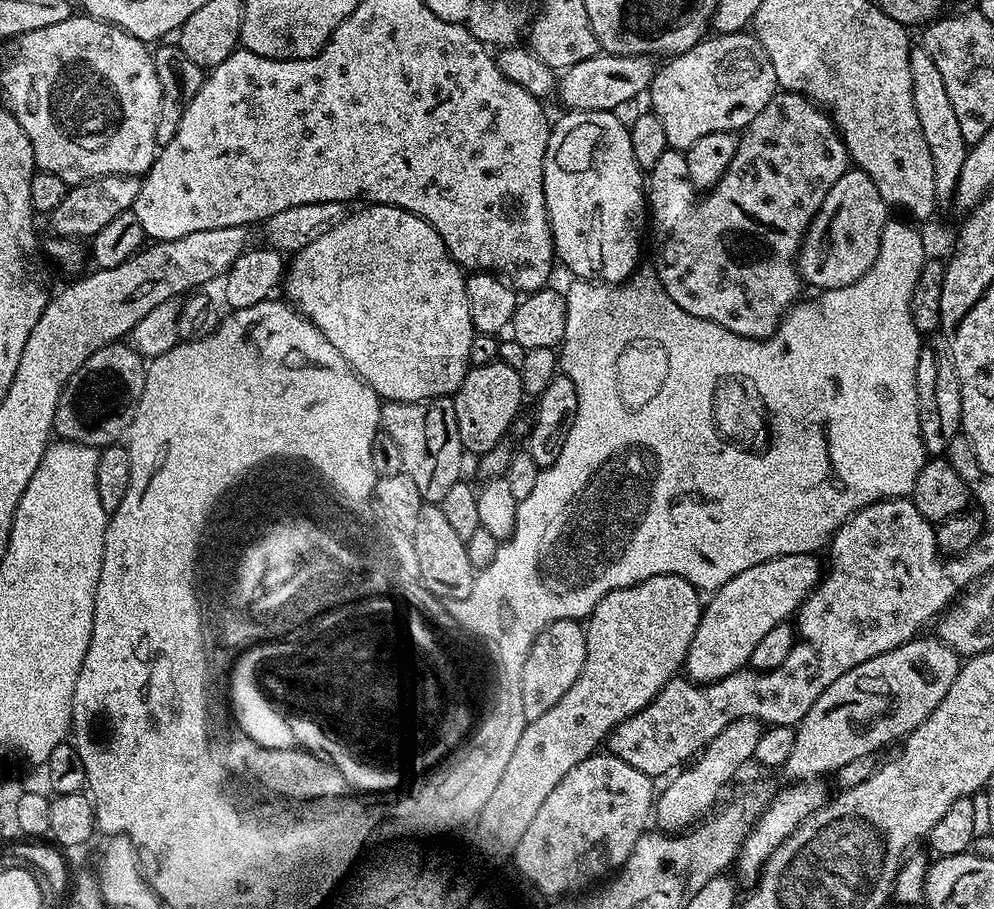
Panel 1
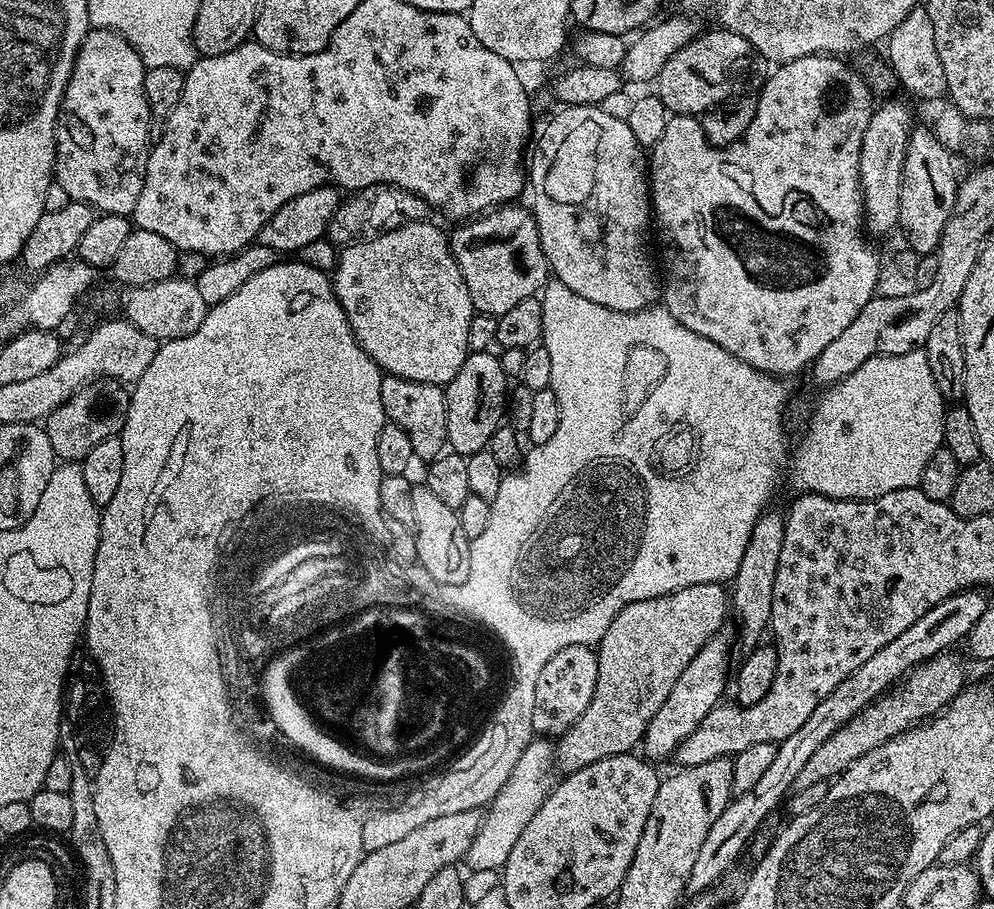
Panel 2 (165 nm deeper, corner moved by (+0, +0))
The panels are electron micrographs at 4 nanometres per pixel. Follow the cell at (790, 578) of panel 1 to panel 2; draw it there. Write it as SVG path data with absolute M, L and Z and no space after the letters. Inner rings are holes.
M717 634L710 638L710 642L706 642L706 646L702 646L702 650L698 650L698 654L694 654L690 666L686 666L686 670L682 670L678 682L674 682L674 687L670 690L666 702L662 702L662 706L658 710L658 714L654 714L654 718L650 718L650 726L646 726L644 738L642 741L643 755L649 761L664 760L675 753L676 747L685 740L690 734L694 734L694 730L702 722L702 718L706 718L706 714L710 714L710 710L714 710L716 705L725 699L724 687L729 687L730 670L728 674L728 651L732 648L730 641L724 637L724 634Z

